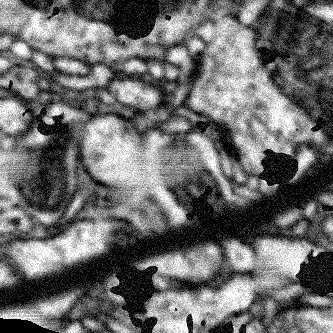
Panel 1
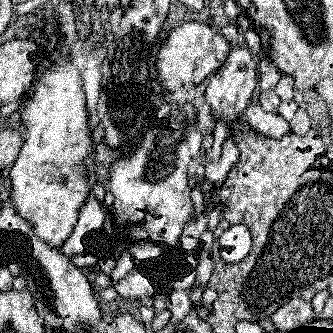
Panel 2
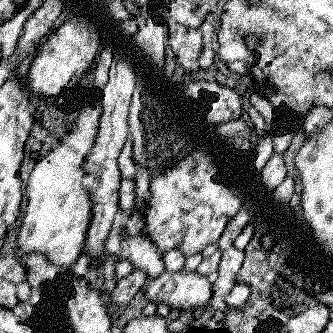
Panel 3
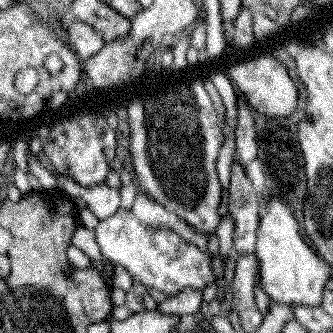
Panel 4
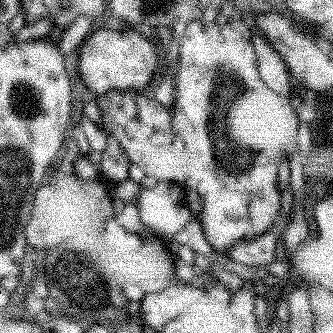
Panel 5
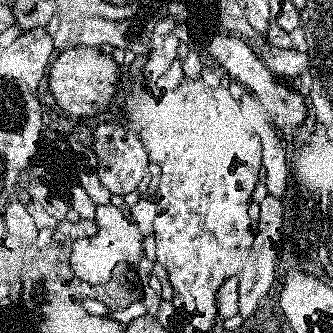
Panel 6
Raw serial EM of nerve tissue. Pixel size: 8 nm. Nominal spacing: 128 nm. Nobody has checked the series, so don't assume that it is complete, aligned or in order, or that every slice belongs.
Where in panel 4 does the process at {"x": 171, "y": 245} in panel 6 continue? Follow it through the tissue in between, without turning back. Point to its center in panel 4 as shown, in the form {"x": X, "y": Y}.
{"x": 172, "y": 120}

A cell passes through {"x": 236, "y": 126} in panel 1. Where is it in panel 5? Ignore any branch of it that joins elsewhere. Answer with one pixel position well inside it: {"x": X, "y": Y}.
{"x": 81, "y": 274}

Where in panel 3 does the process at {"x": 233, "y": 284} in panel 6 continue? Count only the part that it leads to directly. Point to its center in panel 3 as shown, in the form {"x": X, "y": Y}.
{"x": 192, "y": 203}

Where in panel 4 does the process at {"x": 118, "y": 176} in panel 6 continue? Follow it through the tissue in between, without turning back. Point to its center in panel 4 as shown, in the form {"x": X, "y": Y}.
{"x": 80, "y": 145}

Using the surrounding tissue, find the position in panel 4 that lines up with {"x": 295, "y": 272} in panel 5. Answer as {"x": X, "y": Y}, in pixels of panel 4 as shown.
{"x": 245, "y": 304}

